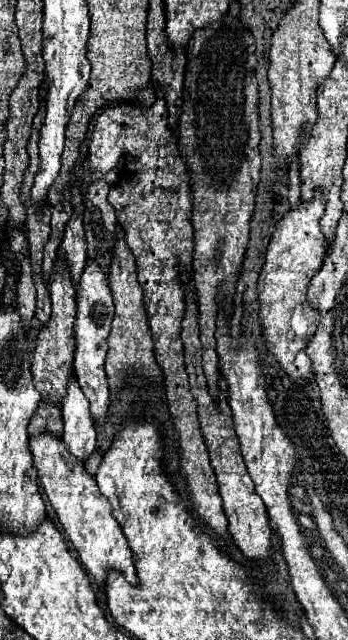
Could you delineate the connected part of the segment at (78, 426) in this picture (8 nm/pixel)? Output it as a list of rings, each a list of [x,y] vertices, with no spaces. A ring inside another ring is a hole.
[[[74,378],[68,384],[68,396],[62,400],[62,416],[64,416],[62,440],[66,442],[70,454],[74,454],[74,458],[86,464],[96,450],[96,428],[90,418],[88,400]]]

